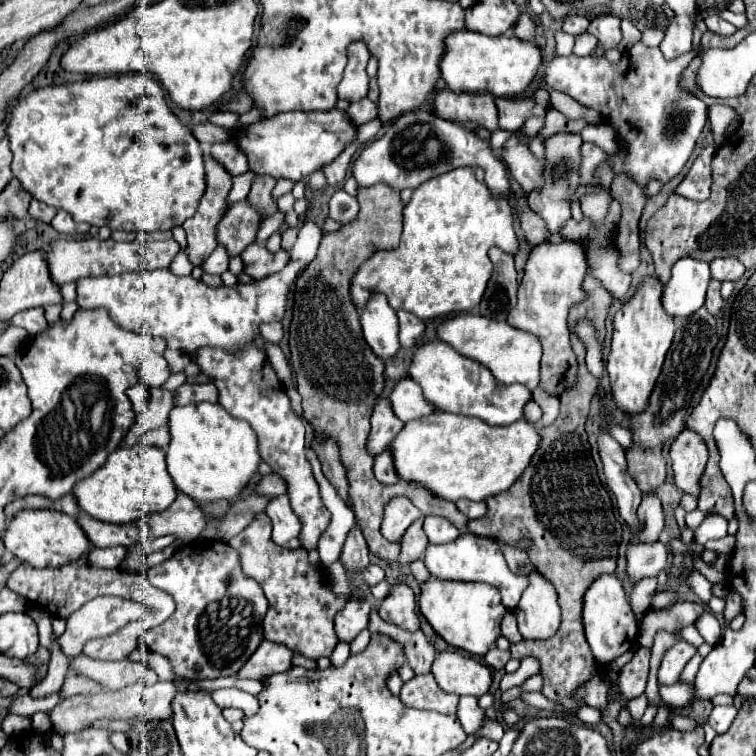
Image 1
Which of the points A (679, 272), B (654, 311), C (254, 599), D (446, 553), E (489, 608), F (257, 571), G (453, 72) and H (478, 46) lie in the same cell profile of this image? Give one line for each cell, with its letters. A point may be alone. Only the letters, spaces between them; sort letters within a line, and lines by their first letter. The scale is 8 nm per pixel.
A
B
C
D
E
F
G H

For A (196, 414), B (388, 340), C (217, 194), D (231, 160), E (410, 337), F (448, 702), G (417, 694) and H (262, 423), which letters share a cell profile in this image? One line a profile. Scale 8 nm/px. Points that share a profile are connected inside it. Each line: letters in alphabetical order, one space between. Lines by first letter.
A
B
C
D
E
F G
H

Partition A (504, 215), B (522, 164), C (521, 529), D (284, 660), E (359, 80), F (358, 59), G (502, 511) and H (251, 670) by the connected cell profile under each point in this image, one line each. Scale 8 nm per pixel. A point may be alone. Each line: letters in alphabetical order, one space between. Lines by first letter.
A
B
C G
D H
E F

